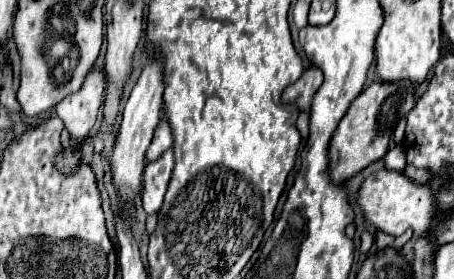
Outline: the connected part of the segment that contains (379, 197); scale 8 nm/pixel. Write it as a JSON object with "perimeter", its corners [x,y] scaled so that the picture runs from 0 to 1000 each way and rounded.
{"perimeter":[[[835,609],[835,616],[817,624],[813,638],[804,638],[786,688],[786,731],[795,746],[800,789],[817,817],[844,824],[848,839],[861,839],[861,846],[879,846],[896,817],[910,817],[914,846],[936,839],[954,810],[954,781],[958,781],[954,688],[945,681],[945,667],[919,674],[879,616]]]}

